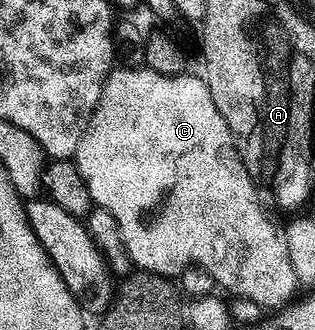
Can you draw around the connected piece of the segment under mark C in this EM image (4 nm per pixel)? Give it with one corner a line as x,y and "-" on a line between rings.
147,67
120,68
113,68
112,74
109,75
108,81
104,85
104,94
100,96
100,103
76,148
74,164
84,180
86,191
92,196
93,206
110,211
110,215
114,215
114,223
118,223
122,243
130,255
133,266
146,273
156,273
159,277
176,279
183,269
191,270
192,262
196,261
196,257
192,257
192,153
232,153
236,144
232,142
230,127
226,127
226,119
222,119
218,107
214,107
214,99
210,99
208,83
203,76
164,76

